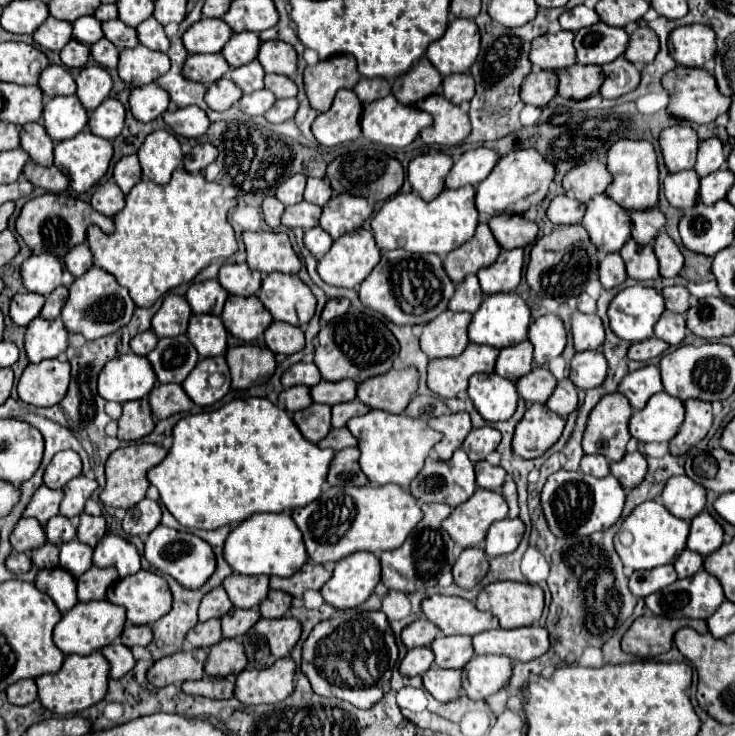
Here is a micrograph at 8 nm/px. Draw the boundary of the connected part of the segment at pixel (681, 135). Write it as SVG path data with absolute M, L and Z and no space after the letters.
M670 126L660 132L660 150L670 172L694 168L698 134L690 126Z

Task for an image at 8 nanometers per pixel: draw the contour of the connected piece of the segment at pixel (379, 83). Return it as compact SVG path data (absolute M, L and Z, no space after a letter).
M360 78L360 82L354 86L356 96L368 104L378 98L384 98L390 94L390 82L384 78Z

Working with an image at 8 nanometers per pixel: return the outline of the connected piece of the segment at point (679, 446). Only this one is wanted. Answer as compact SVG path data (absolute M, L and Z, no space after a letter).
M704 400L684 402L686 416L678 434L670 440L672 454L686 454L696 442L700 442L712 426L712 406Z

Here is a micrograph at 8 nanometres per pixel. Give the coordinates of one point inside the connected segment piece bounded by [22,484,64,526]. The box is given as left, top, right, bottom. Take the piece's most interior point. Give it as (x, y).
(44, 504)

